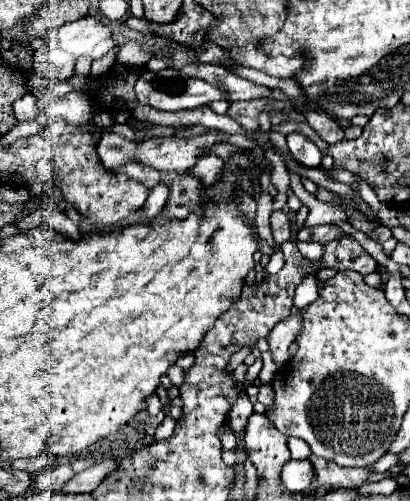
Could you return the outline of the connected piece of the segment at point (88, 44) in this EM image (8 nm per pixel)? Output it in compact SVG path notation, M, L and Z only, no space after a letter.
M94 16L62 24L60 28L50 30L46 38L36 38L34 42L34 48L60 48L70 52L74 58L88 54L92 60L102 58L116 46L108 26Z

